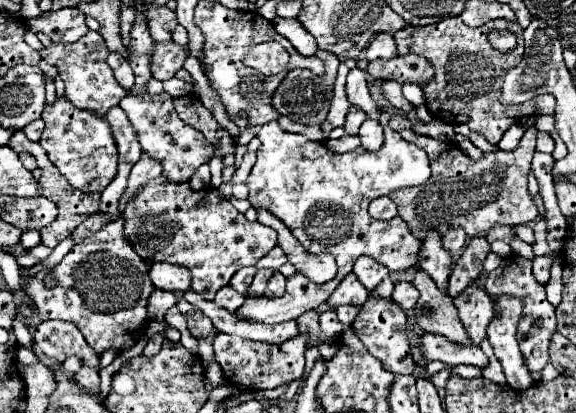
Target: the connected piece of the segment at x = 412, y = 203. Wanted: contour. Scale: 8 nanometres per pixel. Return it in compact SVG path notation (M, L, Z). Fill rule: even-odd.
M393 114L389 120L389 128L393 128L395 132L399 132L405 140L417 144L419 148L423 148L429 154L431 160L431 180L427 180L427 184L421 186L413 186L413 188L405 188L399 192L391 192L389 198L397 204L399 210L399 218L409 226L411 234L417 240L423 240L423 236L427 236L427 232L437 230L441 236L447 234L451 228L463 228L467 232L467 236L485 236L487 230L493 224L507 224L507 226L517 226L517 224L527 224L531 220L537 218L537 208L533 204L533 198L527 190L527 174L531 170L531 158L535 152L535 136L537 136L537 128L529 126L519 142L519 146L511 152L487 152L483 160L471 160L467 154L463 154L455 142L451 140L435 140L431 136L421 136L413 130L413 122L403 116L403 114Z

